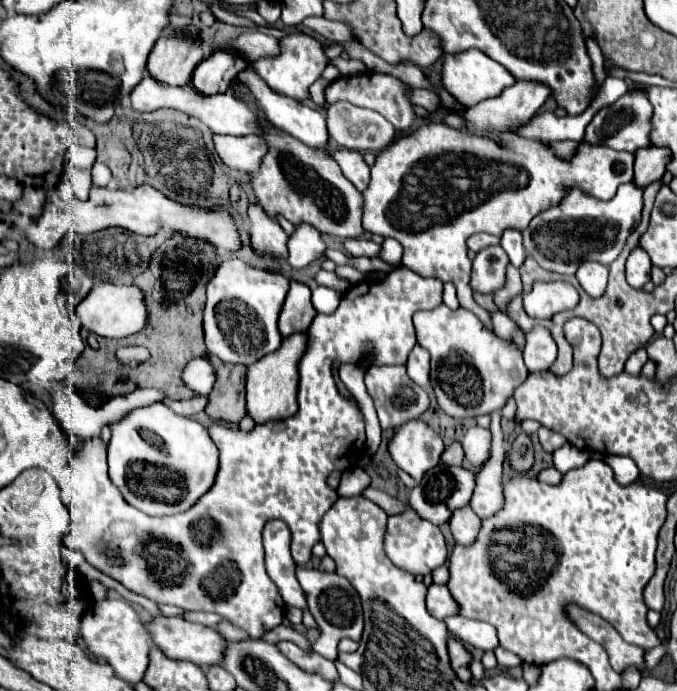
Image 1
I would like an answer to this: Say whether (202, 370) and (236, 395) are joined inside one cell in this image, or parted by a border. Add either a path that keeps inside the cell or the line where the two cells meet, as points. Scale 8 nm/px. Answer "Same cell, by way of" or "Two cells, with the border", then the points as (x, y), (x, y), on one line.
Two cells, with the border (207, 356), (210, 359), (210, 362), (214, 365), (217, 376), (216, 383), (214, 384), (214, 387), (210, 390), (210, 393), (207, 397)

